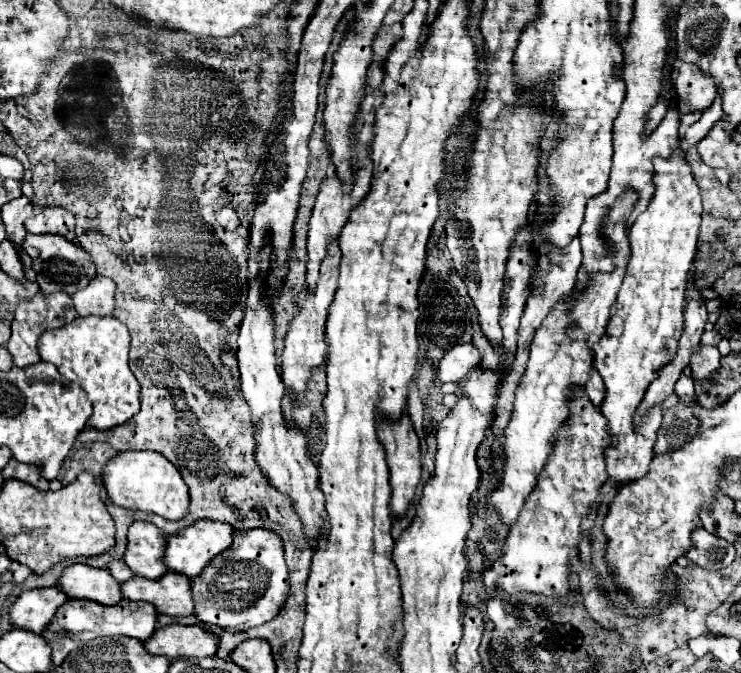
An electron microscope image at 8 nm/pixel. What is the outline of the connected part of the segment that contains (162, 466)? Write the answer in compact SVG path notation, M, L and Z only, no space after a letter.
M120 452L104 466L102 480L116 506L152 512L166 520L182 520L188 512L188 486L184 484L178 468L160 452Z

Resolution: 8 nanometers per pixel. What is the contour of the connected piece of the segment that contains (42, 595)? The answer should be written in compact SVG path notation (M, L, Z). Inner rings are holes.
M58 586L26 590L10 608L10 620L20 630L42 634L42 630L50 624L56 608L60 608L66 602L68 596Z

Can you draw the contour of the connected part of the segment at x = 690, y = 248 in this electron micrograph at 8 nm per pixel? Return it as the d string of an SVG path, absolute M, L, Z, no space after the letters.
M682 150L674 152L670 160L654 160L654 184L656 192L646 208L634 222L634 228L630 228L630 262L626 268L626 276L622 282L622 288L618 292L618 300L614 302L610 324L600 338L600 342L594 346L594 368L600 372L606 384L606 400L602 402L600 412L606 416L608 426L606 432L612 440L610 448L606 450L606 472L616 482L628 482L632 478L640 478L648 472L648 466L654 456L654 444L657 440L657 431L662 423L663 407L656 405L644 415L640 428L634 428L632 418L636 414L638 404L644 398L646 388L652 384L652 380L658 378L660 368L674 358L674 352L678 348L678 338L682 334L684 324L684 304L686 304L686 286L688 276L692 268L692 260L696 254L696 240L698 240L698 228L700 228L700 214L702 214L702 200L700 190L694 182L694 174L684 160Z

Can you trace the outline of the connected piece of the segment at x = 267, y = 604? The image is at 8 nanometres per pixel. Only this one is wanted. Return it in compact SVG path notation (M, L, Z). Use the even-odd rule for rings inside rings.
M266 528L242 530L234 534L230 550L222 552L210 568L202 570L202 576L192 578L192 594L196 604L196 618L200 622L216 624L228 632L242 632L272 620L290 590L288 568L284 562L282 538Z

